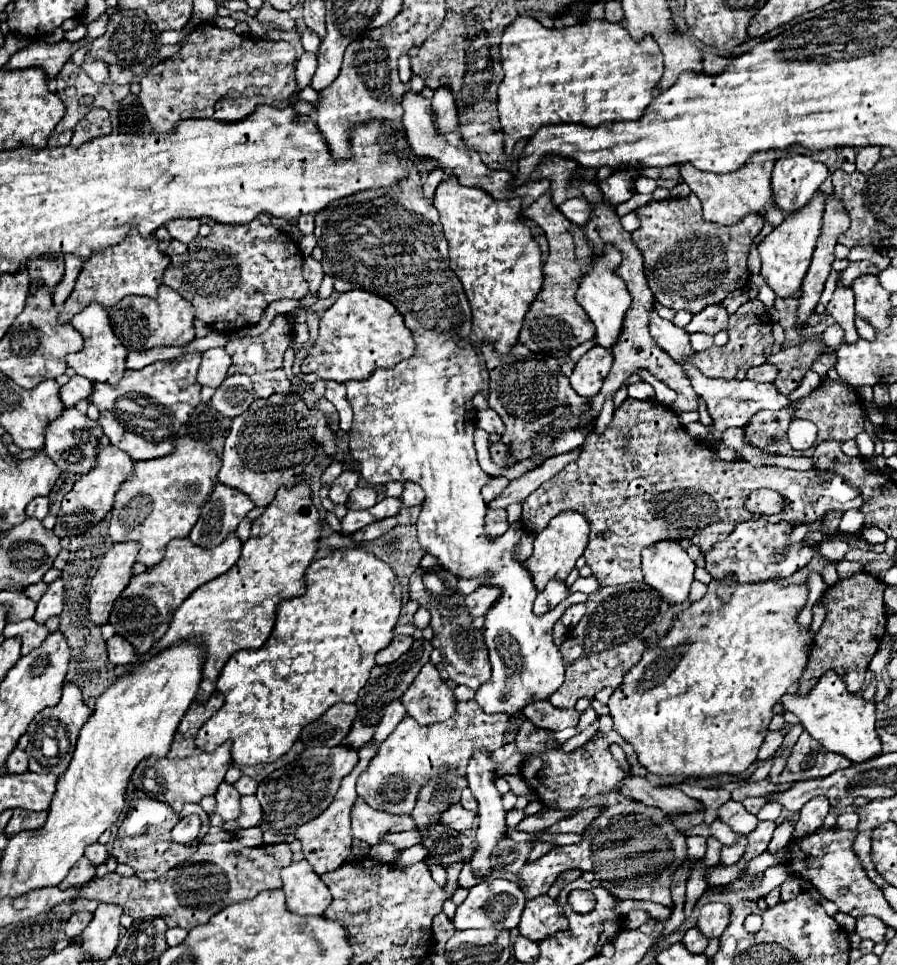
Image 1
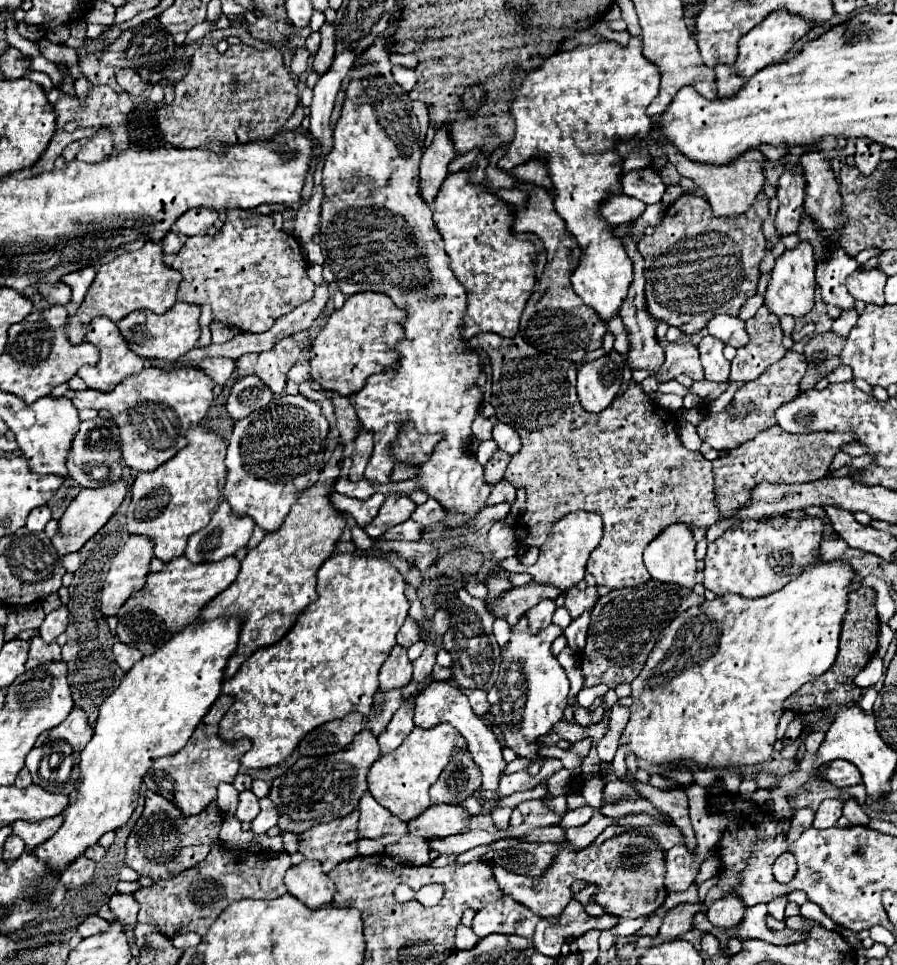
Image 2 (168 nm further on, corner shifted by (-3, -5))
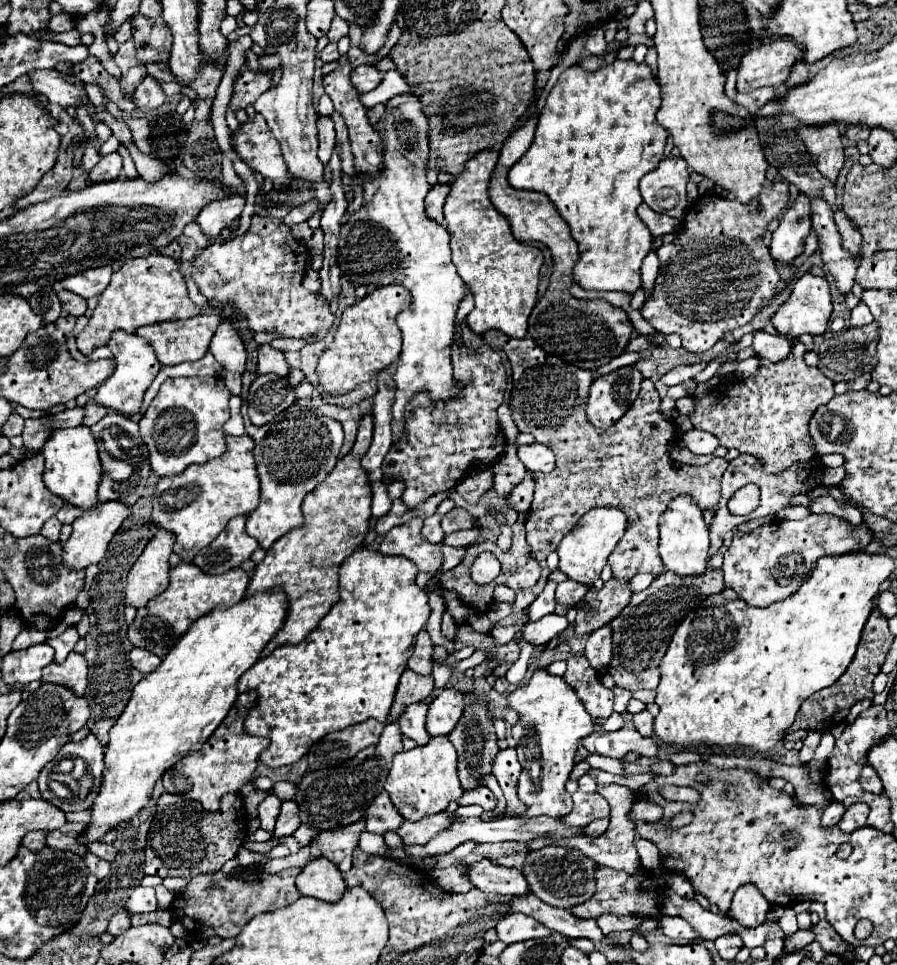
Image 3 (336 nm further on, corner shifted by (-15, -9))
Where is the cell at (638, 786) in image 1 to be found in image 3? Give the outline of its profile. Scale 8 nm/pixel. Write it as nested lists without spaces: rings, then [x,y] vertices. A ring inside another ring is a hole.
[[[647,710],[633,714],[633,724],[641,736],[653,736],[653,716]]]

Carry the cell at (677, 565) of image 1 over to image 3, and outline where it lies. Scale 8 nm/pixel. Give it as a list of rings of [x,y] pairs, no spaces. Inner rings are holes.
[[[679,496],[671,500],[665,514],[659,518],[659,554],[667,570],[681,576],[695,576],[707,568],[707,550],[709,550],[709,528],[701,516],[699,506],[687,498]]]

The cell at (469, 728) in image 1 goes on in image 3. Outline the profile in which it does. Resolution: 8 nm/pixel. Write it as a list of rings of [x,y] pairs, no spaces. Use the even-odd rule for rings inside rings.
[[[437,736],[431,738],[427,746],[417,746],[413,750],[395,754],[385,790],[405,820],[421,820],[429,814],[443,812],[449,802],[459,800],[463,796],[463,788],[457,778],[457,752],[449,738]]]

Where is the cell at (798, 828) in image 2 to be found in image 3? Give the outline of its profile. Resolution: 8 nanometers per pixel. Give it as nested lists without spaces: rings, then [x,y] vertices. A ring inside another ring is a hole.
[[[831,802],[823,812],[823,818],[821,818],[823,826],[835,826],[839,822],[839,818],[843,818],[845,810],[847,810],[847,806],[843,806],[839,802]]]

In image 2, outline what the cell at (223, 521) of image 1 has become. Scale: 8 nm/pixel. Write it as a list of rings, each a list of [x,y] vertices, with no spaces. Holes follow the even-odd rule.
[[[225,500],[211,516],[211,522],[189,538],[185,556],[195,564],[215,562],[231,556],[239,548],[247,546],[253,526],[255,522],[251,522],[251,518],[247,518],[245,514],[235,514]]]

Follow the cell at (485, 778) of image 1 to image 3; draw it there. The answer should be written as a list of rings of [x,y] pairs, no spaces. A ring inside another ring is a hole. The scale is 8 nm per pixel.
[[[445,688],[431,704],[427,714],[427,732],[431,736],[447,736],[459,722],[463,714],[467,694],[453,688]]]

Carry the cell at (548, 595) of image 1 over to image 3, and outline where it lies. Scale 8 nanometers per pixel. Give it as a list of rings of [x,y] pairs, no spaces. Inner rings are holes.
[[[549,614],[549,616],[543,616],[537,622],[529,622],[523,628],[521,638],[527,640],[527,642],[531,642],[533,646],[545,646],[553,636],[561,634],[567,626],[569,626],[569,622],[567,622],[565,616]]]

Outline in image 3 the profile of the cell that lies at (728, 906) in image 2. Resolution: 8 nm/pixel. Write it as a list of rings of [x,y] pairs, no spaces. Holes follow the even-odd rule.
[[[751,882],[743,884],[733,896],[731,914],[739,924],[747,928],[755,928],[763,924],[769,910],[771,910],[771,904],[767,902],[767,898],[763,898],[763,894],[759,894],[759,888],[751,886]]]

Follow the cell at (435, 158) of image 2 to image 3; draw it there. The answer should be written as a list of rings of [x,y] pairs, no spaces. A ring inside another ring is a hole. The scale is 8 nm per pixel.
[[[437,184],[435,188],[429,190],[429,194],[425,198],[425,212],[427,212],[427,216],[431,220],[439,222],[439,224],[443,222],[443,204],[445,204],[447,194],[449,194],[449,186],[447,184],[445,186]]]

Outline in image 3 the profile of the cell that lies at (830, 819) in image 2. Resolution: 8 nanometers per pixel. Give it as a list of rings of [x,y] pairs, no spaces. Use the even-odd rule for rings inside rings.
[[[853,804],[847,808],[843,820],[839,822],[839,828],[843,832],[853,832],[857,828],[863,828],[867,824],[867,814],[869,814],[867,804]]]

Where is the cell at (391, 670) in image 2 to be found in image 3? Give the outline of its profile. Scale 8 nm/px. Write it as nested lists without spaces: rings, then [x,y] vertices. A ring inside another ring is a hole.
[[[407,668],[395,692],[395,700],[391,706],[391,722],[395,722],[409,704],[425,700],[431,694],[431,690],[433,690],[433,676],[419,676]]]

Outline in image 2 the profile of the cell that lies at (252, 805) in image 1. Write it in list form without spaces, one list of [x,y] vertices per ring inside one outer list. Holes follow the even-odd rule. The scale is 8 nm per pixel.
[[[261,798],[259,804],[261,804],[261,812],[251,822],[251,832],[253,834],[265,834],[279,820],[279,814],[277,814],[277,810],[275,810],[275,806],[273,806],[273,802],[269,798]]]

